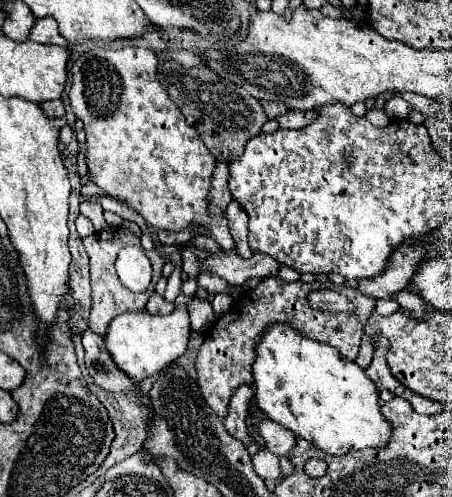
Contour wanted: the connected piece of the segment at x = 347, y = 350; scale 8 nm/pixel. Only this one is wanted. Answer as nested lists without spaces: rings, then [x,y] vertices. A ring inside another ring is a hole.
[[[269,276],[263,280],[255,290],[247,290],[241,298],[237,298],[227,314],[223,314],[205,334],[205,340],[199,348],[197,354],[197,382],[203,392],[205,402],[213,408],[219,418],[227,416],[227,404],[229,398],[233,396],[235,388],[241,384],[251,384],[251,364],[255,358],[255,346],[259,342],[259,336],[263,330],[275,322],[287,322],[293,328],[297,328],[303,336],[319,340],[323,344],[329,344],[337,348],[347,360],[355,360],[359,346],[361,346],[361,336],[363,336],[363,324],[367,322],[369,314],[375,308],[375,300],[367,298],[361,294],[357,288],[347,288],[347,286],[335,286],[331,282],[319,284],[305,284],[301,280],[297,282],[283,282],[281,278]],[[313,290],[337,290],[343,296],[347,296],[355,304],[355,314],[333,314],[333,312],[321,312],[313,310],[307,304],[307,296]]]

